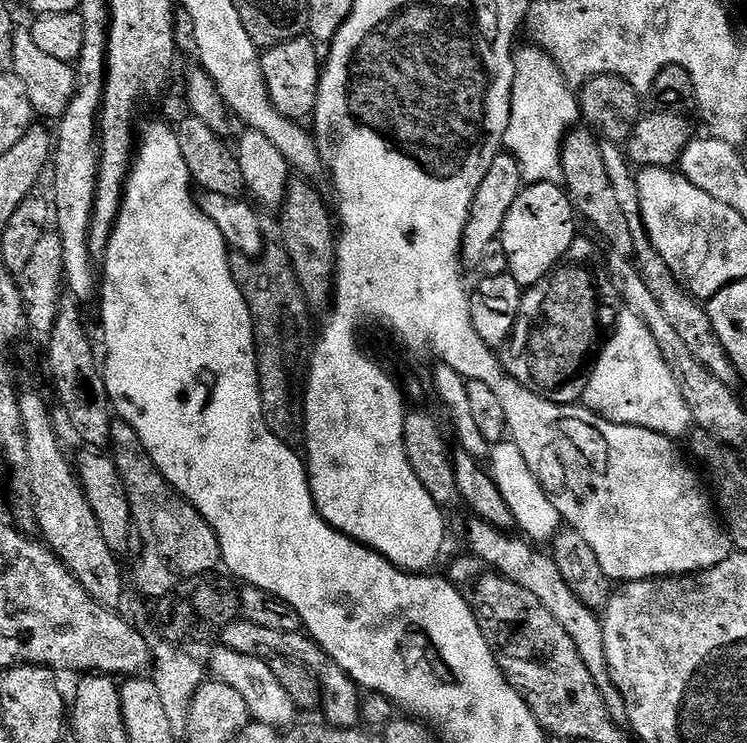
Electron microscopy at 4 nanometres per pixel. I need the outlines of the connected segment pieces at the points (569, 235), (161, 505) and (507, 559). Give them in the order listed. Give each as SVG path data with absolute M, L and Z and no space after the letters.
M527 185L518 194L514 206L510 206L506 222L502 222L499 240L506 250L509 263L507 275L512 276L521 289L527 290L535 286L568 256L570 246L578 239L576 220L578 221L578 213L561 185Z
M119 418L112 421L110 455L118 466L122 486L126 486L138 548L140 544L140 557L136 560L134 572L137 588L150 600L157 600L183 581L215 573L221 558L220 543L214 530L210 530L206 518L194 510L189 500L182 499L168 485L158 466L154 466L154 458L146 454L142 438L138 438L130 425Z
M477 518L470 520L467 551L480 559L493 573L502 575L507 580L514 581L518 586L530 590L530 594L534 594L534 598L538 598L538 602L542 602L542 606L546 606L546 610L550 610L550 614L554 614L558 626L562 626L562 630L566 630L566 634L570 634L570 642L574 642L574 646L578 650L578 658L582 658L586 670L590 670L590 678L594 678L594 682L606 702L606 710L610 710L610 714L617 724L627 725L626 702L614 686L608 673L603 619L593 609L586 607L573 594L570 586L566 586L566 578L562 578L558 566L555 565L547 551L539 552L536 549L539 547L533 546L527 539L516 534L505 534L501 529L490 526L485 520Z

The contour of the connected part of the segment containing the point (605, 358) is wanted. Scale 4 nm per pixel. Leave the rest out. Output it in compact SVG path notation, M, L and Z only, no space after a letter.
M627 310L621 311L614 331L600 349L600 356L592 368L592 377L584 391L582 404L612 424L633 424L646 430L654 430L669 438L684 435L687 437L693 427L690 410L682 398L670 366L666 366L666 358L662 358L662 350L658 350L658 342L654 342L654 334L650 334L646 322L642 322L638 314Z

